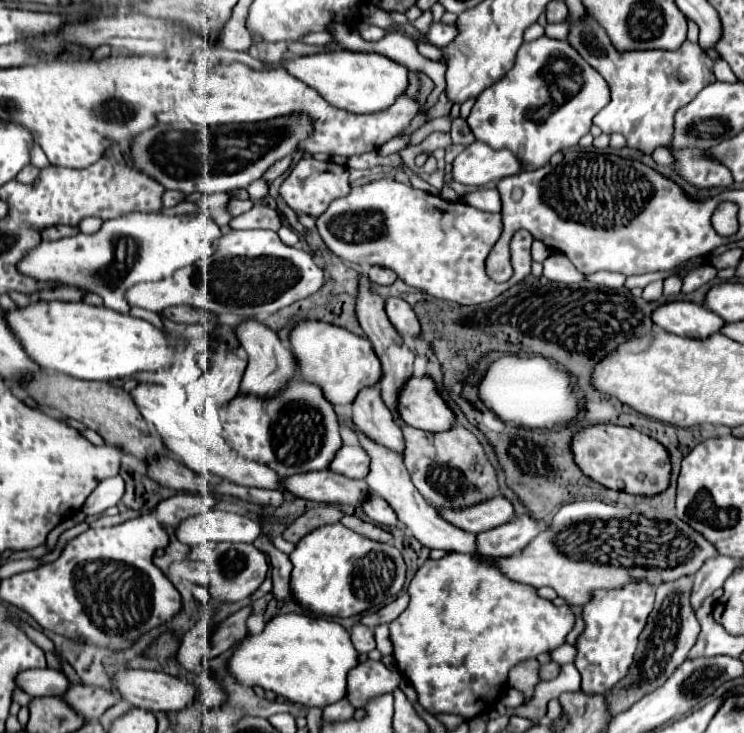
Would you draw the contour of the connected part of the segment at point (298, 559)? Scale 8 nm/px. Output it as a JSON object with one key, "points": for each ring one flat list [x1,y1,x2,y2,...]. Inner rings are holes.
{"points":[[342,524,322,526,318,530,306,534,296,544,296,550,290,554,290,560,294,564,292,580,290,580,292,596,304,610,318,614,318,616,350,618,356,614,374,612,374,610,382,608,388,600,394,600,406,582,406,562,398,548,394,548,392,544,374,542,366,536,352,532,350,528,346,528]]}

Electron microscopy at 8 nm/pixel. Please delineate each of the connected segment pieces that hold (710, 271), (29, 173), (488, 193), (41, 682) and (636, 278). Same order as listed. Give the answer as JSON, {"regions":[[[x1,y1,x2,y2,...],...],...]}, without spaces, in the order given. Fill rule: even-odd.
{"regions":[[[710,266,696,268,696,270,692,270,692,272,684,278,682,292,684,292,684,294,692,294,694,290,698,290,700,286,708,284,708,282,714,280,714,278,716,278,716,268,710,268]],[[26,166,26,168,16,176,16,180,20,180,22,184,32,184,32,182,38,178,38,174,40,174,40,168,36,168,36,166]],[[496,188,476,190,476,192,468,194,464,198,464,202,474,206,474,208,480,208,484,212,500,212,500,208,502,208,502,200,500,200,500,194]],[[24,670,18,674,16,684,30,696,64,696,70,680,60,670]],[[648,273,645,275,634,275,626,278,625,287,632,289,634,287,645,288,649,283,653,282,656,274]]]}

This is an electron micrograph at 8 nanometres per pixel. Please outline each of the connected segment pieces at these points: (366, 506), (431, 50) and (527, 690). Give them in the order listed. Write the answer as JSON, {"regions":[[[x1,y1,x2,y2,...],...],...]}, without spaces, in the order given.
{"regions":[[[366,496,366,500,362,502,362,510,366,512,366,516,378,524,386,524,386,526,398,526,398,516,394,514,394,510,388,506,386,500,382,500,380,496]],[[416,42,416,48,422,52,422,56,426,56,426,58,430,58,430,60,442,60,442,58,444,58,442,50,438,50,438,48,434,48,434,46,428,46,428,44,424,44,424,42]],[[534,658,528,662,522,662,510,672,508,686,524,694,524,704,528,702,530,696,534,696,534,688,538,684,540,684,540,662]]]}

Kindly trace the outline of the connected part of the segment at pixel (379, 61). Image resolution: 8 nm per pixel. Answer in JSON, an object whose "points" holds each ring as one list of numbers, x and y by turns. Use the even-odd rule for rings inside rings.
{"points":[[334,50,314,56,300,56,284,68,312,86,326,102,352,114,376,114,388,110,408,90,408,68,382,54]]}

